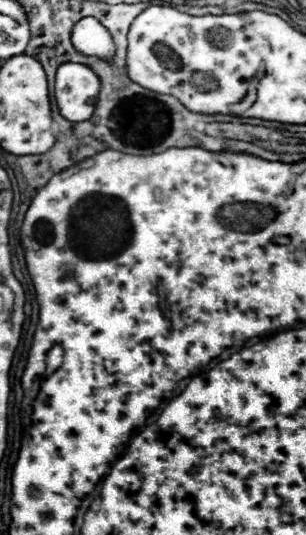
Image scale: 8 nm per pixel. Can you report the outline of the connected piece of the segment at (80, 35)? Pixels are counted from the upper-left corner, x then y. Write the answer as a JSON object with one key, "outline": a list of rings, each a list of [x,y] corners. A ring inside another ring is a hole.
{"outline":[[[82,17],[72,27],[72,45],[78,53],[88,57],[100,57],[104,61],[112,61],[116,55],[116,47],[108,29],[96,17]]]}

